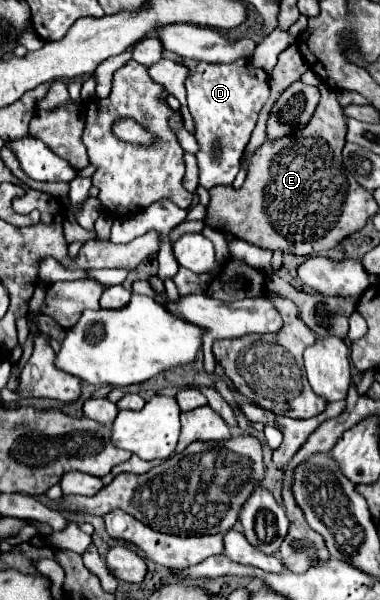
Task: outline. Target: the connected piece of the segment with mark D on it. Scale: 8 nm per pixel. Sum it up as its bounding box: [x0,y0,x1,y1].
[163,50,269,190]

